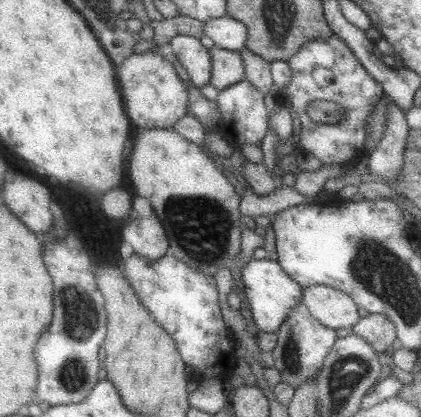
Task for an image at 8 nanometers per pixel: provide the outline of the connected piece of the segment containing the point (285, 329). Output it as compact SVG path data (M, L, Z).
M303 301L290 310L286 320L282 322L277 330L278 342L273 349L274 368L281 374L281 380L298 388L302 383L316 378L318 372L322 370L324 359L329 356L332 345L338 336L336 331L318 322L310 312L308 312Z

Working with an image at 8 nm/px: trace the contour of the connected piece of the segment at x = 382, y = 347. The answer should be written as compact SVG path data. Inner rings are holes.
M369 313L354 324L352 333L366 340L376 353L391 350L390 346L397 337L394 323L386 315L374 313Z

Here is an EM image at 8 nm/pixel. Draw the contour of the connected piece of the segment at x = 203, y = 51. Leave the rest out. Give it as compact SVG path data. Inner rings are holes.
M180 34L172 38L170 44L182 67L188 71L192 83L198 88L209 84L212 59L209 50L200 43L200 39Z

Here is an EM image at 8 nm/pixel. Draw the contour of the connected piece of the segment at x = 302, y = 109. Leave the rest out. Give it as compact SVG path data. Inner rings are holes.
M338 35L325 39L312 39L300 47L298 53L289 58L291 80L282 89L287 94L289 106L300 118L302 130L300 141L296 139L296 154L307 152L318 158L319 164L344 164L366 156L365 145L369 138L368 118L374 113L378 102L385 96L383 87L363 68L354 51ZM315 100L332 101L340 105L346 118L335 124L313 122L306 107Z

